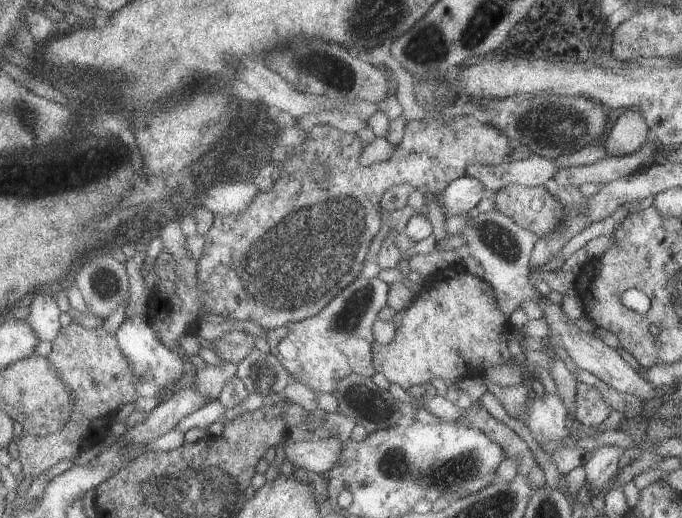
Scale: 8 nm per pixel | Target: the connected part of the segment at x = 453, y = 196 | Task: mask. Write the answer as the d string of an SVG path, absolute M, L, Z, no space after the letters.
M468 174L453 180L443 196L445 207L452 215L468 213L482 200L485 186Z

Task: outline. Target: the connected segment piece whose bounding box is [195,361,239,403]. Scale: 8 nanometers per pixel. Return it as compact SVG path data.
M228 361L222 367L208 366L204 370L199 370L195 389L209 397L211 401L221 399L222 392L231 381L239 375L239 364Z

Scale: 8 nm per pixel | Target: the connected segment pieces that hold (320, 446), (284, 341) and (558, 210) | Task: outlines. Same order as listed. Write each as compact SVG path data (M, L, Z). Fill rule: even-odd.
M330 437L324 440L286 441L287 458L296 466L303 467L326 476L340 461L345 442Z
M362 276L319 316L269 330L266 340L296 381L322 393L336 395L340 380L352 374L372 378L378 371L374 357L374 322L379 321L382 310L388 307L390 290L392 286L379 277L370 280Z
M508 184L498 190L495 209L511 218L521 228L543 238L558 230L564 218L565 208L556 200L545 185L525 187Z

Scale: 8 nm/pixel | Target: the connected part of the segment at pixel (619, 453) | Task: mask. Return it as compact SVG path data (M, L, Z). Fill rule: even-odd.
M602 443L595 448L592 458L584 462L587 473L587 482L592 484L594 492L589 492L593 499L599 490L619 470L618 463L624 454L624 450L617 446L603 446Z

